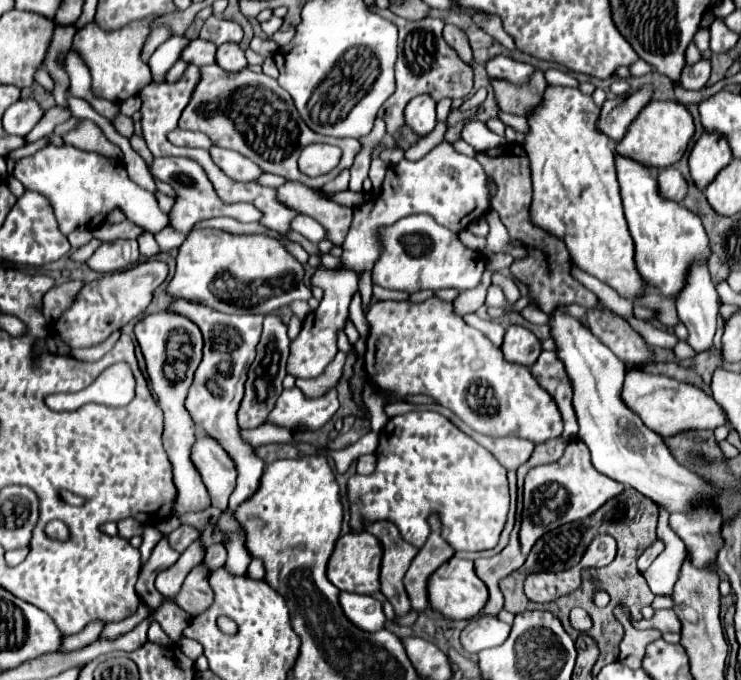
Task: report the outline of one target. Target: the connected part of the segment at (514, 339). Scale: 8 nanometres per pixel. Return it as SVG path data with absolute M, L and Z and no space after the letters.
M509 326L501 350L505 354L505 360L531 366L541 354L541 340L523 326Z

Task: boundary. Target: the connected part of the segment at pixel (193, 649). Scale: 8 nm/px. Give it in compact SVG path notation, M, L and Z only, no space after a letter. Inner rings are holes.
M181 638L179 640L179 648L183 650L185 656L189 656L193 660L197 660L203 654L203 646L199 642L195 642L195 640L189 640L189 638Z

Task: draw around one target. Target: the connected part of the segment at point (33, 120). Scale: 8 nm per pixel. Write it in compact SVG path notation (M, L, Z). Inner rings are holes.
M19 100L9 106L3 114L3 130L7 134L25 136L33 130L33 126L41 120L43 110L35 100Z

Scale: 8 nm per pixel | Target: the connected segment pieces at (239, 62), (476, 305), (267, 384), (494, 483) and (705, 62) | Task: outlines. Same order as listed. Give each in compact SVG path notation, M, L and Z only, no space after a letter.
M233 42L221 44L217 50L217 64L223 66L223 70L227 70L227 72L239 72L247 66L245 50Z
M485 272L485 274L483 274L483 280L481 280L481 284L479 284L477 288L459 292L459 296L453 300L453 310L455 310L455 314L465 316L465 314L469 314L469 312L477 312L477 310L483 306L483 302L485 302L485 294L487 294L489 284L491 284L491 278L487 278L487 272Z
M267 314L265 322L263 322L263 334L257 344L257 356L247 374L243 406L239 408L239 426L241 428L257 428L259 424L263 424L267 420L269 412L275 408L275 402L277 402L279 394L283 392L281 382L287 374L285 364L287 364L287 356L289 356L289 344L291 344L291 340L287 336L287 326L281 322L281 318L277 314Z
M409 412L403 416L391 418L379 436L377 468L367 476L351 476L347 482L347 496L351 504L351 532L355 534L363 532L363 526L367 522L391 520L399 526L402 539L411 542L413 546L417 544L418 548L425 544L431 532L427 523L431 514L439 516L441 536L455 550L473 552L473 550L495 548L505 528L507 512L509 512L507 470L503 470L503 466L495 462L493 454L483 450L483 446L479 446L473 438L463 434L455 424L451 424L447 418L443 418L437 412Z
M701 58L693 66L685 66L681 74L681 86L685 90L701 90L709 80L709 72L711 72L711 60Z

